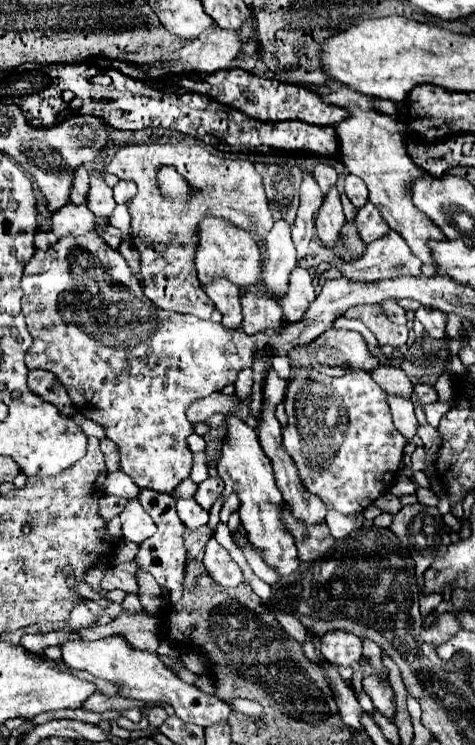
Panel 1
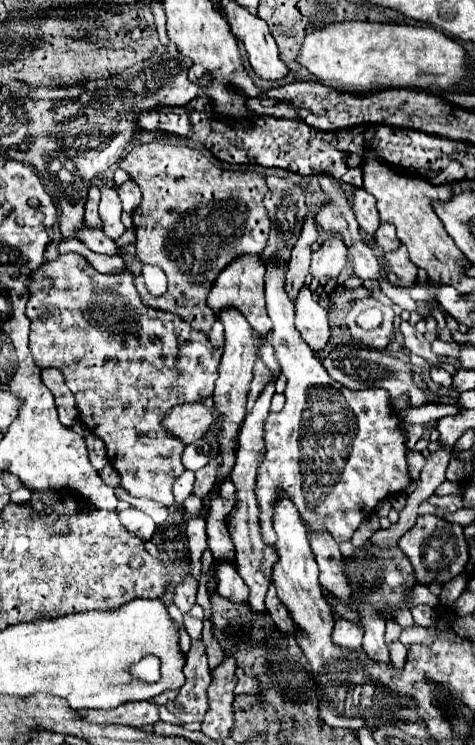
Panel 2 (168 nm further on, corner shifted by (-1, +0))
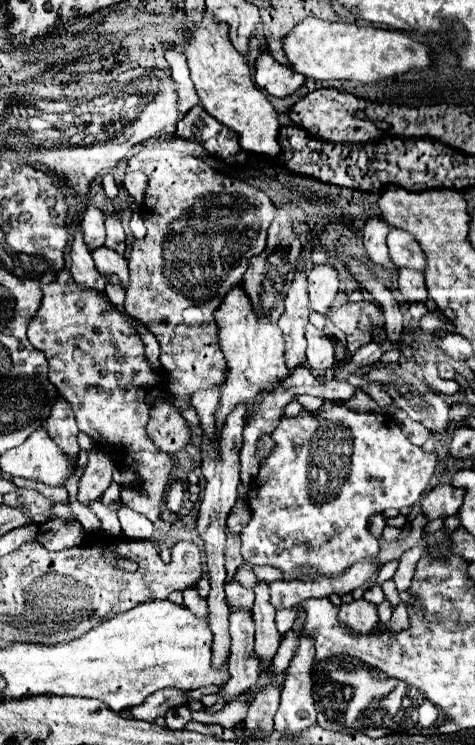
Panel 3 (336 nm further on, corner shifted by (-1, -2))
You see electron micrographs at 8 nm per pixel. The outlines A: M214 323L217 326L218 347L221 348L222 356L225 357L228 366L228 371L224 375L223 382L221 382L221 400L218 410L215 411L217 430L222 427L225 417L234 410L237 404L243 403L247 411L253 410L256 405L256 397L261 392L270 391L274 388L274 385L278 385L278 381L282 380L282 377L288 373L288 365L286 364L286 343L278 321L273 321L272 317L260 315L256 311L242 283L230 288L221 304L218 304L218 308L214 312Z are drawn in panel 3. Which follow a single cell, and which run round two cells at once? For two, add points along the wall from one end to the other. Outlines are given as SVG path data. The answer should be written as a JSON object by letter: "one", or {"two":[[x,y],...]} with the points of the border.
{"A":"one"}

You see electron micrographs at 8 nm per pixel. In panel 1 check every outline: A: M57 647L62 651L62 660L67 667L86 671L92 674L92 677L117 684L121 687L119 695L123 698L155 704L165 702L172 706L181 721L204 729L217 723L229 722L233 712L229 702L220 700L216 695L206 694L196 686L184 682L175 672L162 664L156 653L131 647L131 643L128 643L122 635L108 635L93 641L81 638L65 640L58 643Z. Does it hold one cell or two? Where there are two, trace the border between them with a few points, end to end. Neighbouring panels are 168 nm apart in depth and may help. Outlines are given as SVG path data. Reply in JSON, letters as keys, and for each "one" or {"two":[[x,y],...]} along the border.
{"A":"one"}

